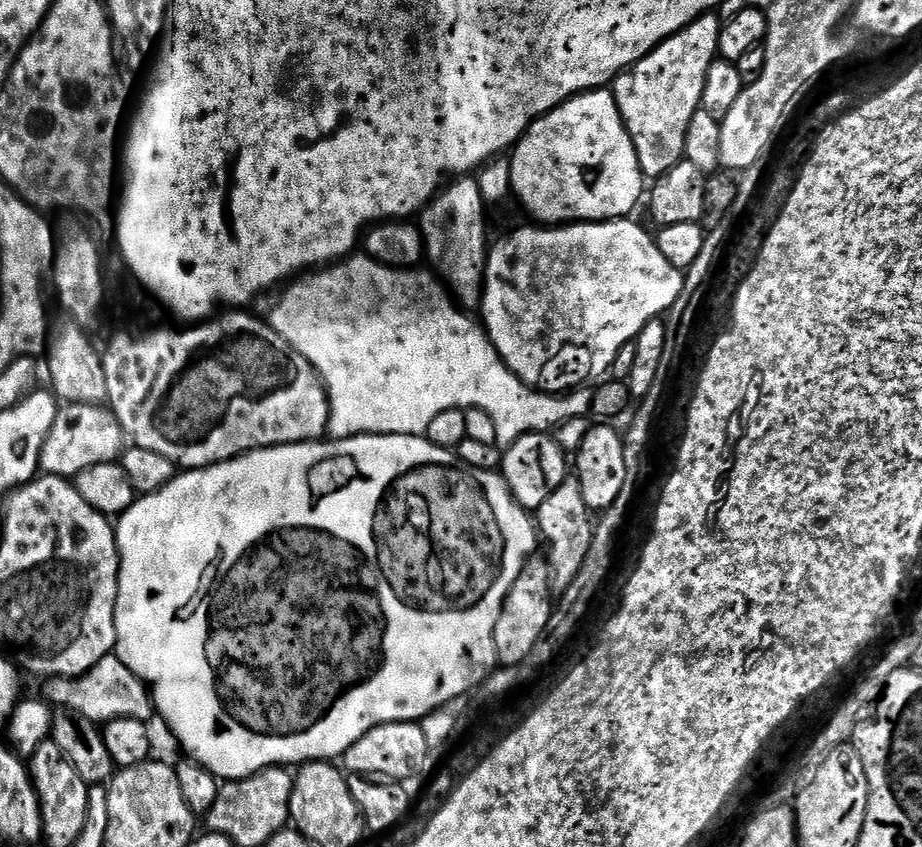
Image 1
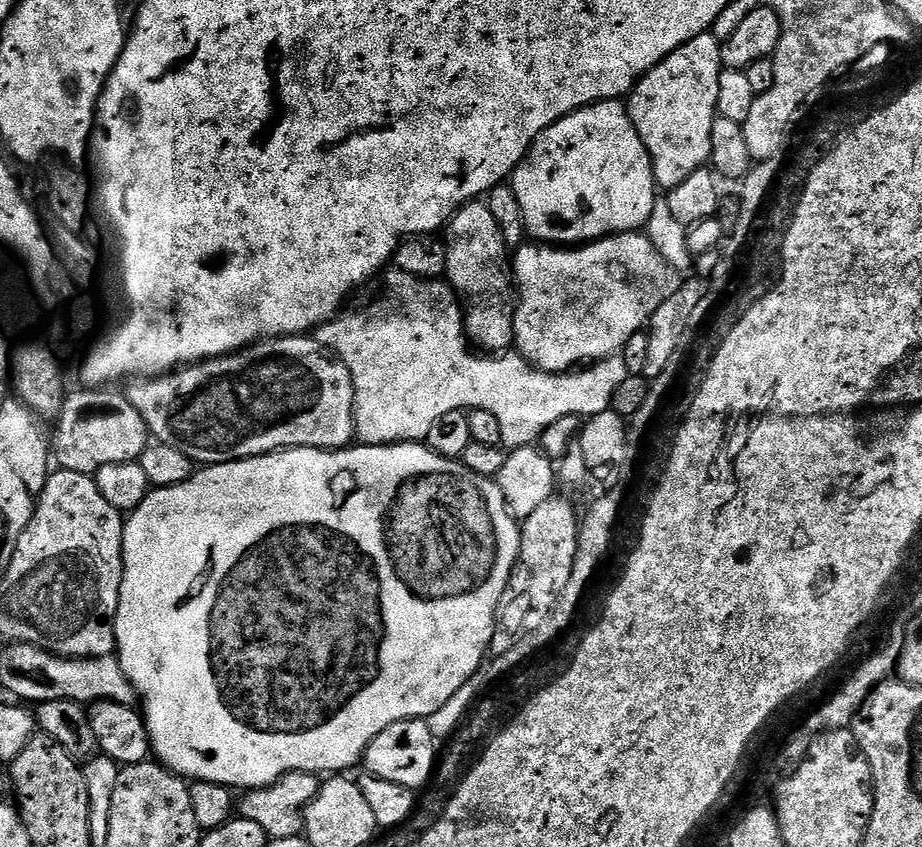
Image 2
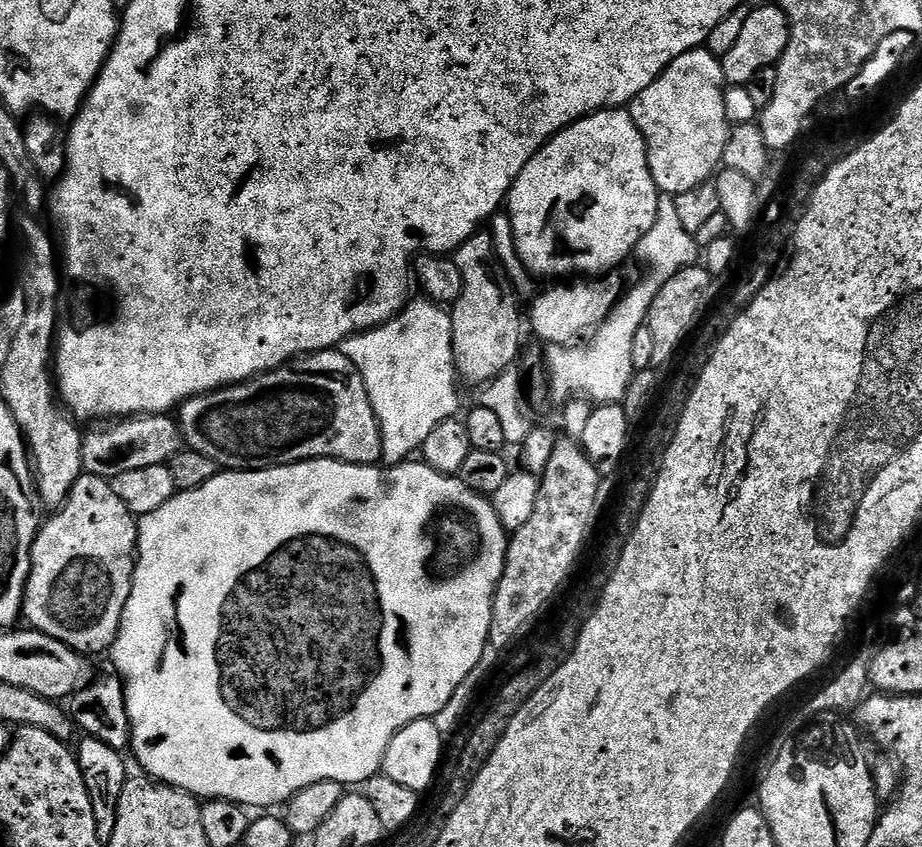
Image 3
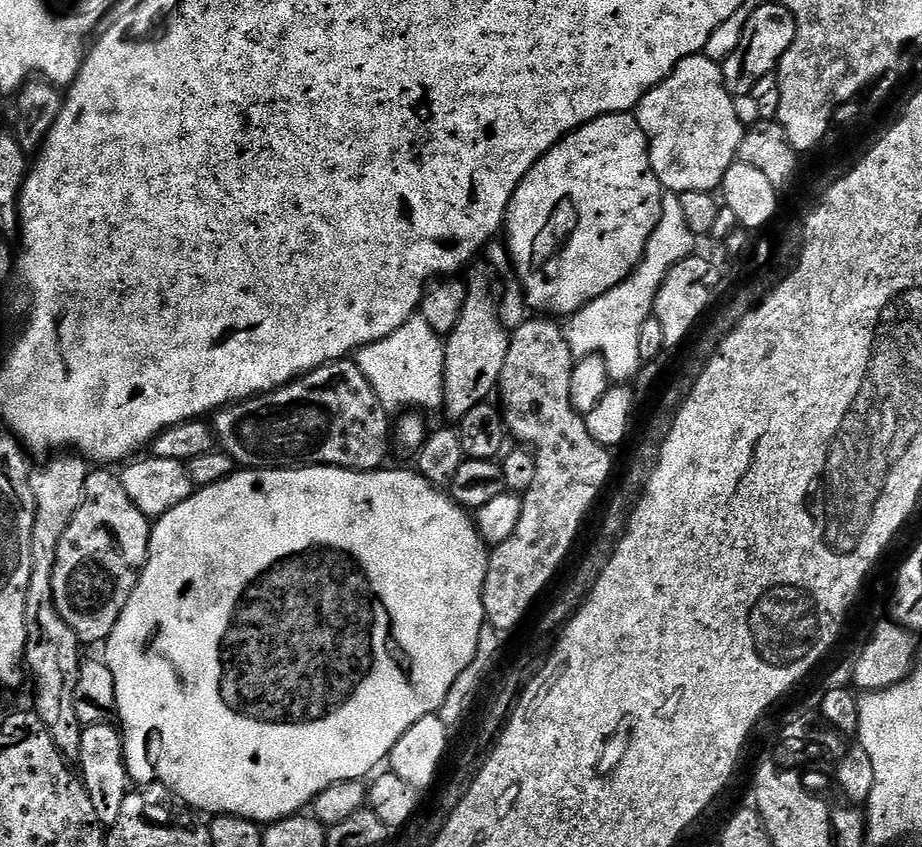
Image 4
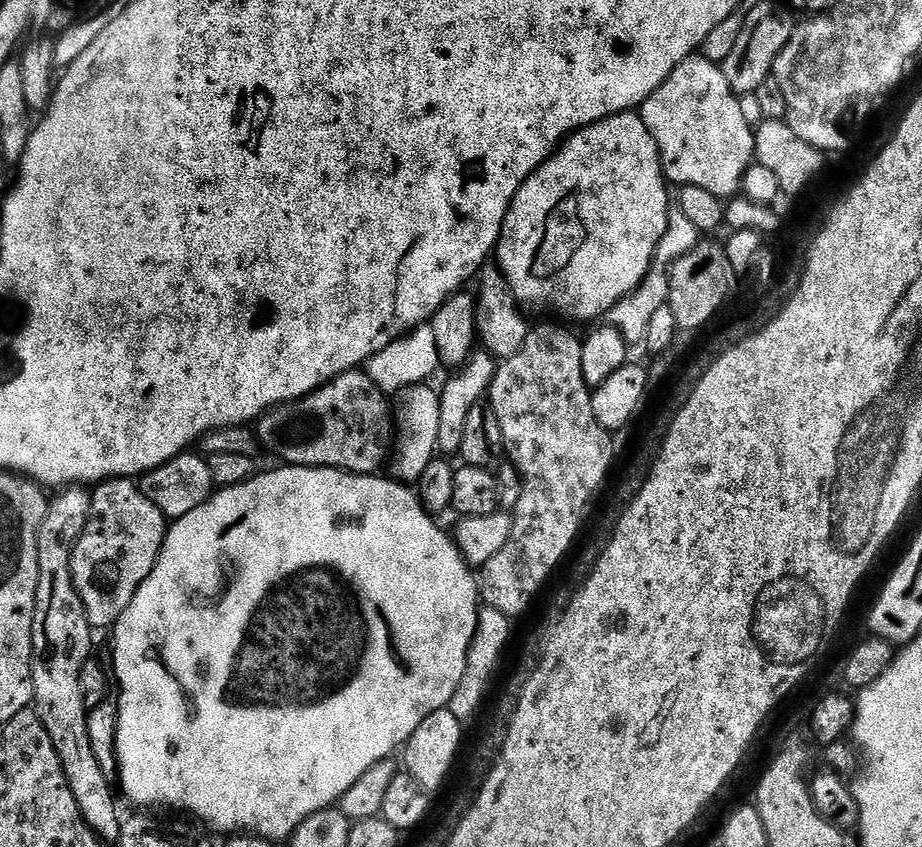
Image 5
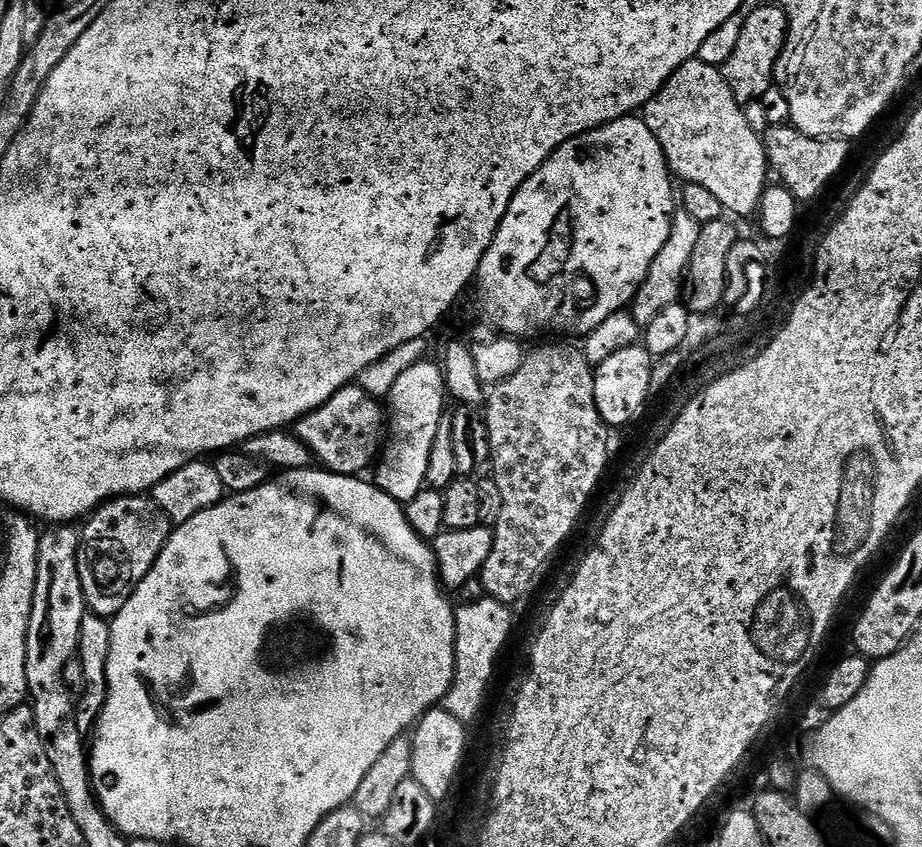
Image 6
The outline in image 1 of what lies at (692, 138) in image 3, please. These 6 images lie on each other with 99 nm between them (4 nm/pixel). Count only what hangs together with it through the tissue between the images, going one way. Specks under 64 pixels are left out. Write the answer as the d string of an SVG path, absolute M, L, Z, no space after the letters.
M719 15L700 16L694 22L690 22L690 26L678 30L678 34L662 41L650 54L646 54L646 58L639 60L627 72L621 72L611 85L612 93L618 102L618 110L624 119L624 125L628 127L630 138L639 152L639 162L643 166L645 177L664 176L675 164L685 159L684 147L690 130L690 122L694 114L701 111L702 94L706 90L706 74L710 66L718 59L721 23Z

